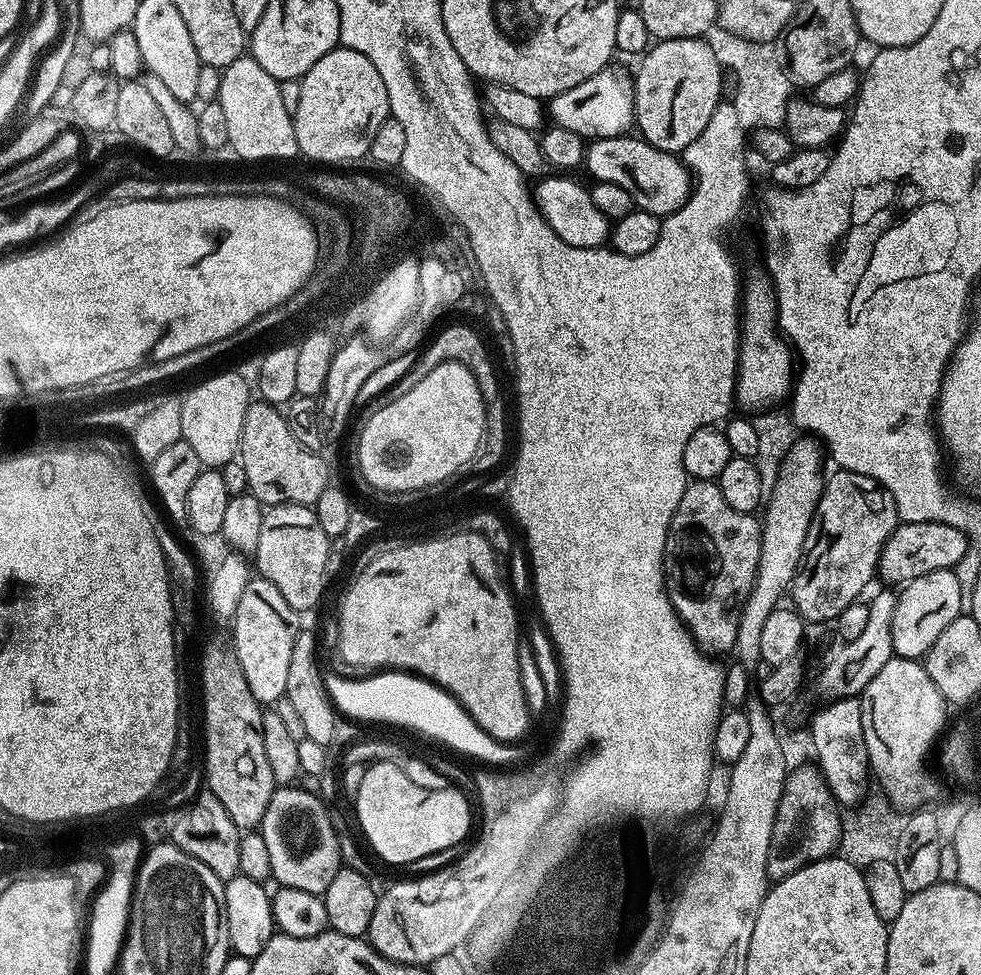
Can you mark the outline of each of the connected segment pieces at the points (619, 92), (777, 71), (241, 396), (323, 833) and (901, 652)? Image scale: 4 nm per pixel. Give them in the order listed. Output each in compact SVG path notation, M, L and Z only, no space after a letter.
M606 67L594 74L594 78L586 78L586 82L551 97L551 123L576 131L585 138L625 135L636 119L636 86L629 73L627 76L622 69L616 67Z
M718 24L708 30L704 39L719 57L725 67L733 68L736 76L736 96L732 98L738 120L746 130L756 126L761 129L779 129L783 125L785 110L791 99L794 84L791 76L783 64L777 45L768 41L754 43L752 40L742 39L741 36L731 35Z
M236 370L220 372L201 384L196 384L182 396L181 437L190 442L201 465L208 470L220 470L224 464L237 459L242 438L242 422L250 403L250 386L239 377Z
M280 786L270 798L270 806L266 806L264 821L258 826L258 831L266 842L266 850L270 854L272 867L271 879L277 880L277 885L294 890L310 890L324 894L331 884L337 871L342 867L340 861L340 840L336 837L336 828L332 825L332 816L323 799L315 791L307 792L297 786Z
M934 570L909 580L899 589L892 615L893 653L905 660L920 660L927 656L930 646L934 646L934 638L961 615L960 601L958 578L952 570Z

